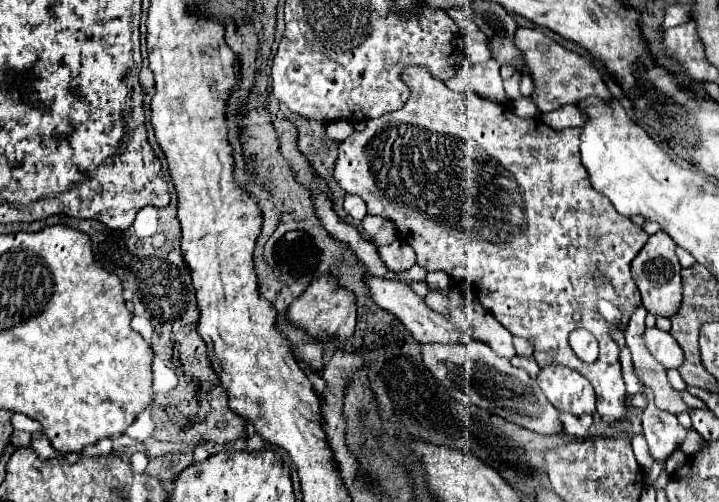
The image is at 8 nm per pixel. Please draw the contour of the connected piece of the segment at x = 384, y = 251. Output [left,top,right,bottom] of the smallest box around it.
[378,241,416,273]

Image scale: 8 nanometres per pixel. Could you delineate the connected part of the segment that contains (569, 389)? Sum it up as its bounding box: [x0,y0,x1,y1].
[536,363,596,417]

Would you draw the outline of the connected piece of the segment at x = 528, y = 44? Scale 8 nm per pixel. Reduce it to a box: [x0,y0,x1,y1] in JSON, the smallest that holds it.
[514,27,602,113]

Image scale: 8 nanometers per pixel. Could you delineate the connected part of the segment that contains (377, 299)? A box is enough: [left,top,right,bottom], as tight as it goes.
[364,275,474,343]

